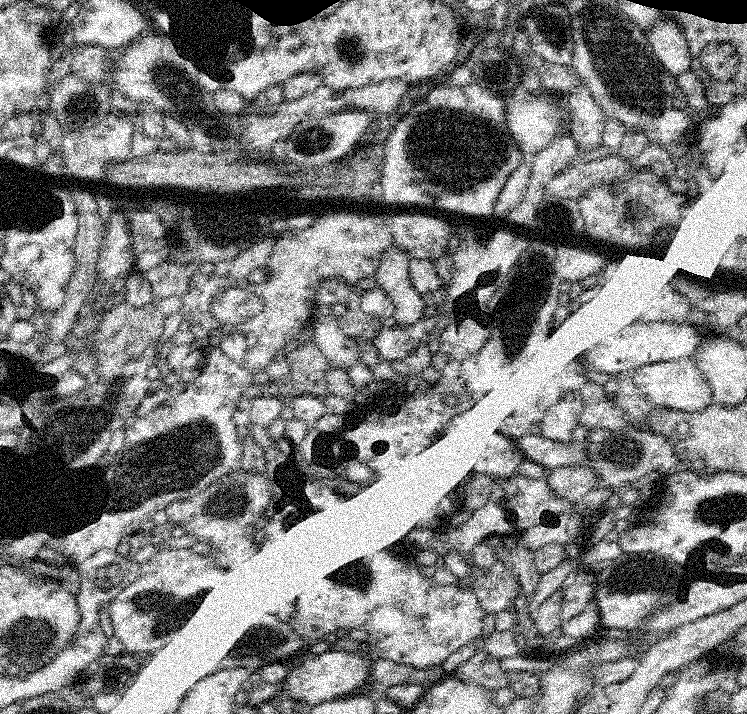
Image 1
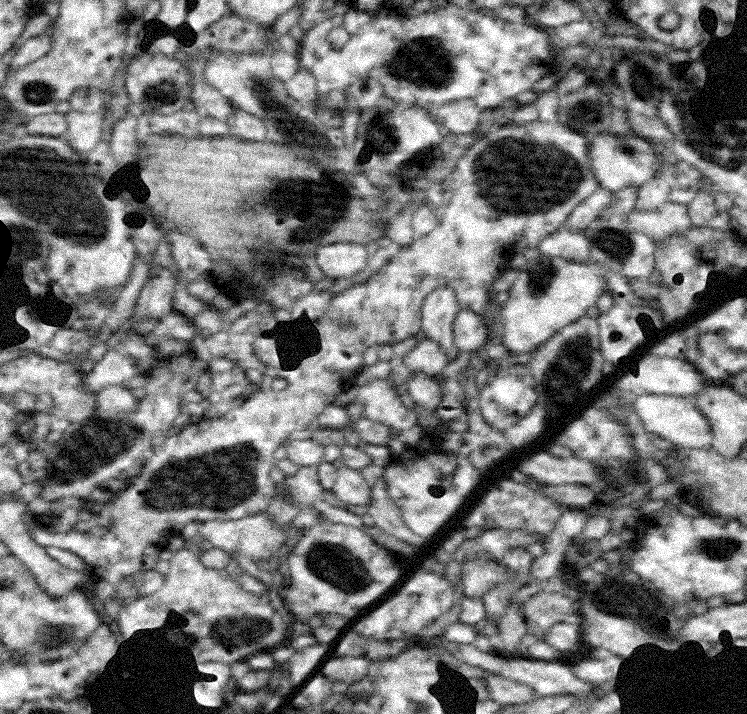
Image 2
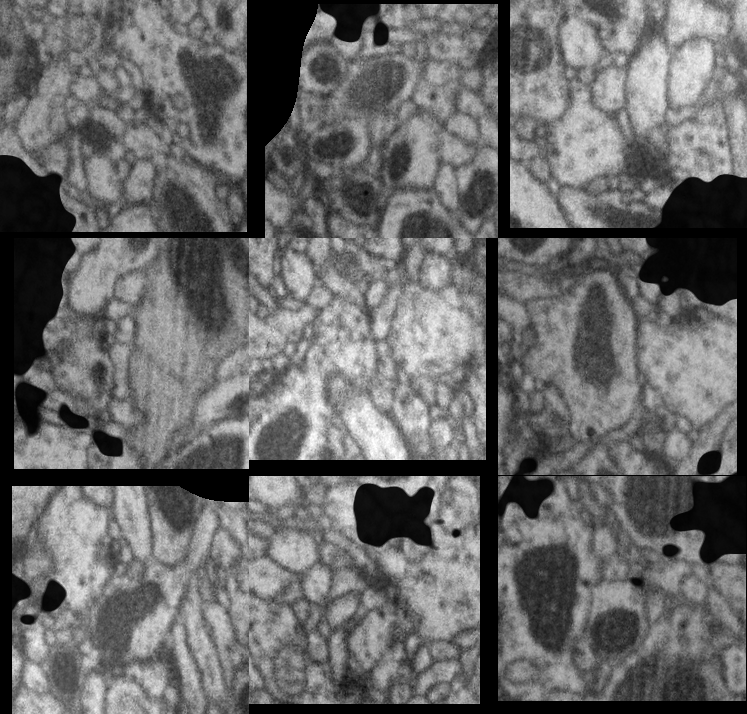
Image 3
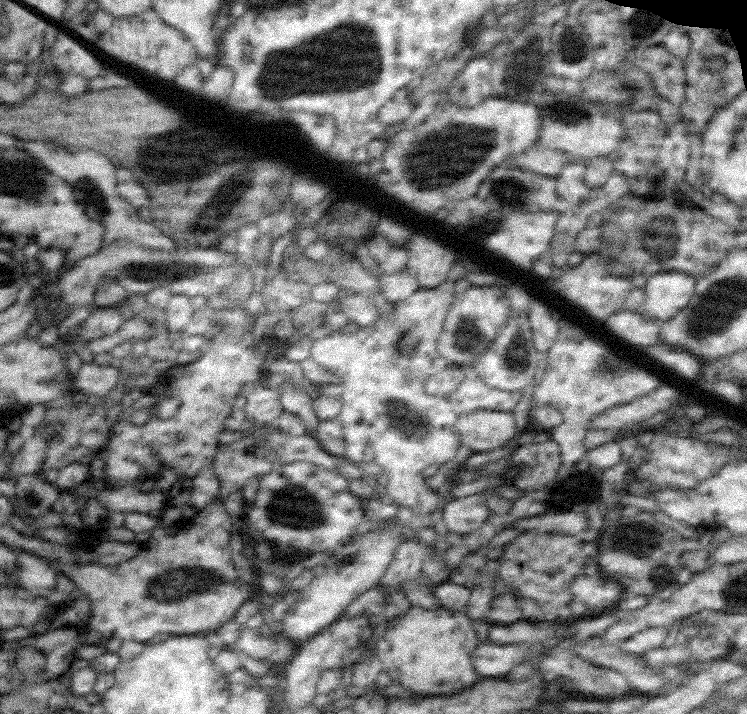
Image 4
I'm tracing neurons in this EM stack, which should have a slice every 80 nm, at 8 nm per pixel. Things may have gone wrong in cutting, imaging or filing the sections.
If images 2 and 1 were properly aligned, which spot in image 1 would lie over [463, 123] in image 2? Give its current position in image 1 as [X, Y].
[392, 106]

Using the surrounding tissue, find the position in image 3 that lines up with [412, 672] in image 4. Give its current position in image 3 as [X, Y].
[446, 344]

